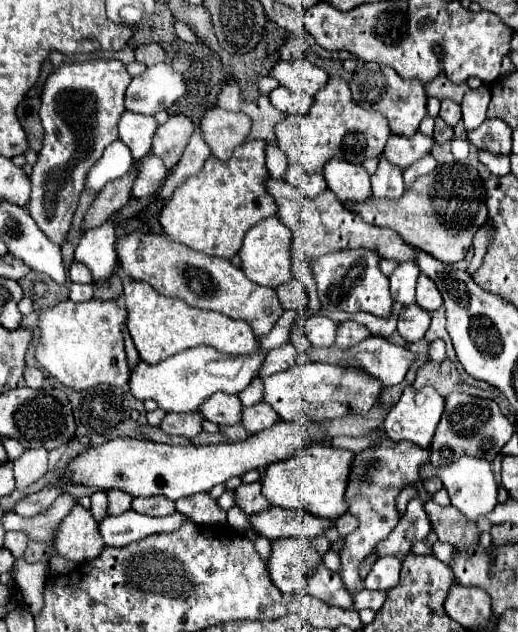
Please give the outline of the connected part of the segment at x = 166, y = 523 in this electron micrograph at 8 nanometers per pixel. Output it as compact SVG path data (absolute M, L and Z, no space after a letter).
M126 511L118 517L106 517L100 523L100 533L106 545L124 547L132 541L140 541L146 535L170 531L170 525L176 521L176 513L168 517L146 517L132 511Z

